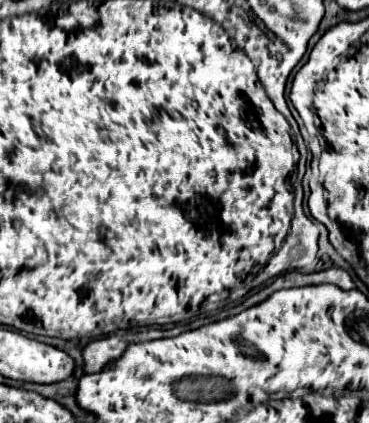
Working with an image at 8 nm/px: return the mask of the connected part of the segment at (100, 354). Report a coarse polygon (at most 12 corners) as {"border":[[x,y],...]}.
{"border":[[112,335],[84,349],[86,373],[118,361],[130,339]]}

